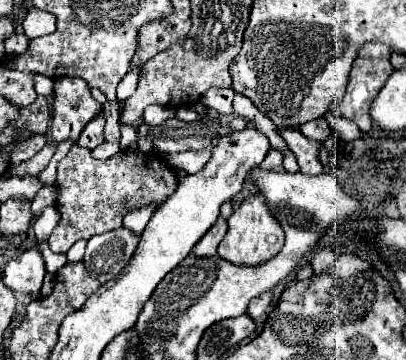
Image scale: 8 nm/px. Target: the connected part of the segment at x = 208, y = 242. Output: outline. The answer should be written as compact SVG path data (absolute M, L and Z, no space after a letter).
M218 217L218 223L214 223L214 227L210 227L210 231L196 243L196 249L194 249L192 253L198 255L198 257L210 257L210 255L216 255L218 243L224 239L226 231L228 231L226 219Z

